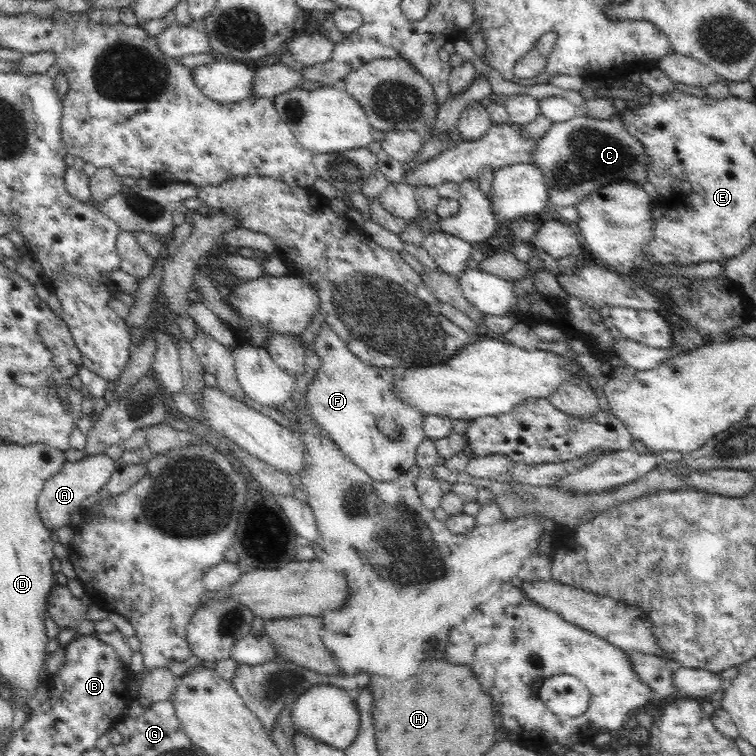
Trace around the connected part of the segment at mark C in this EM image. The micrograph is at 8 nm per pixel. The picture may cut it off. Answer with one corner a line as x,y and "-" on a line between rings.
617,112
612,118
604,120
576,115
567,121
553,123
550,130
537,140
533,150
533,163
542,173
548,187
546,207
556,208
556,206
574,206
585,196
609,182
630,180
643,184
647,181
649,158
643,144
625,129
621,114

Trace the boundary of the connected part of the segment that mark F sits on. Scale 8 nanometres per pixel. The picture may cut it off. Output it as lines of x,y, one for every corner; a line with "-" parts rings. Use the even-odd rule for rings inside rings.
323,322
321,326
314,342
308,345
320,357
321,364
305,393
307,414
328,433
328,437
338,445
338,449
354,464
364,469
370,478
379,483
392,482
401,474
407,473
415,464
418,445
426,439
422,431
424,415
409,404
402,402
393,391
393,378
396,377
396,370
362,363
358,357
350,353
346,344
328,323
-
381,417
385,421
394,421
402,429
398,440
388,439
378,430
376,419

